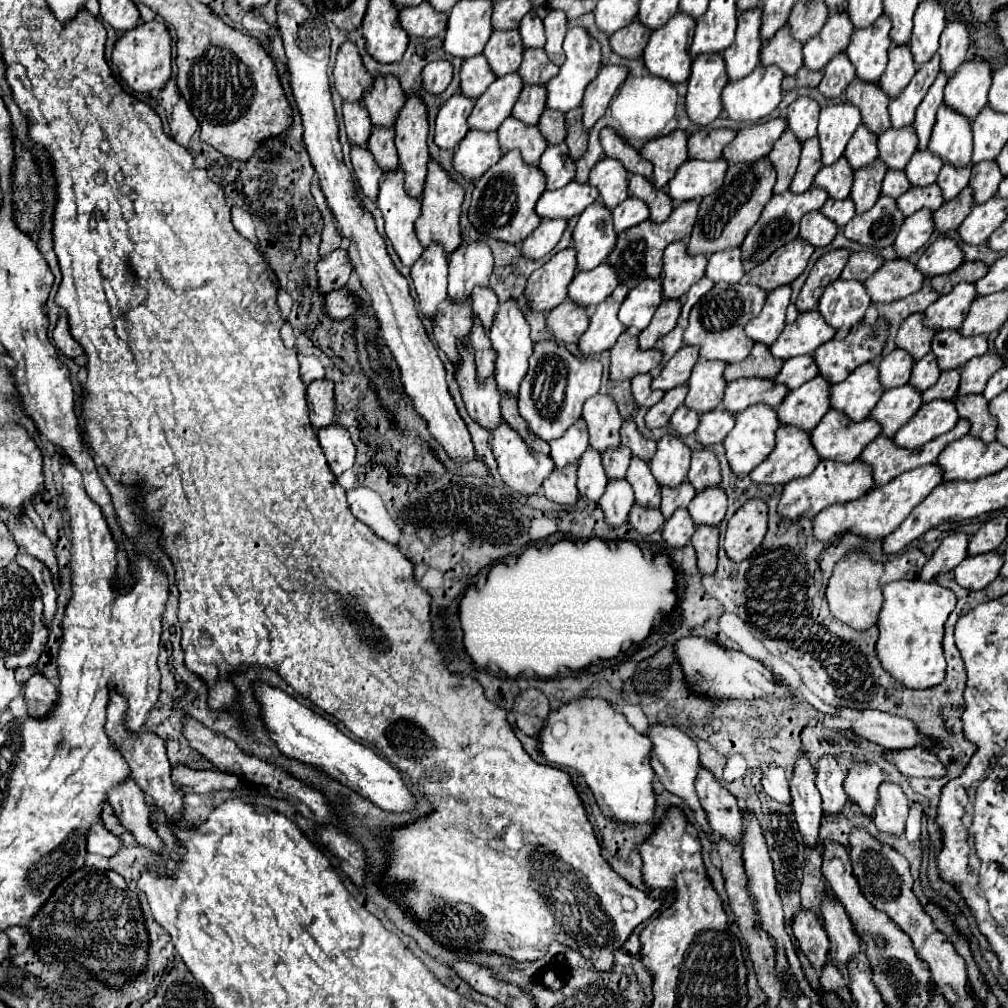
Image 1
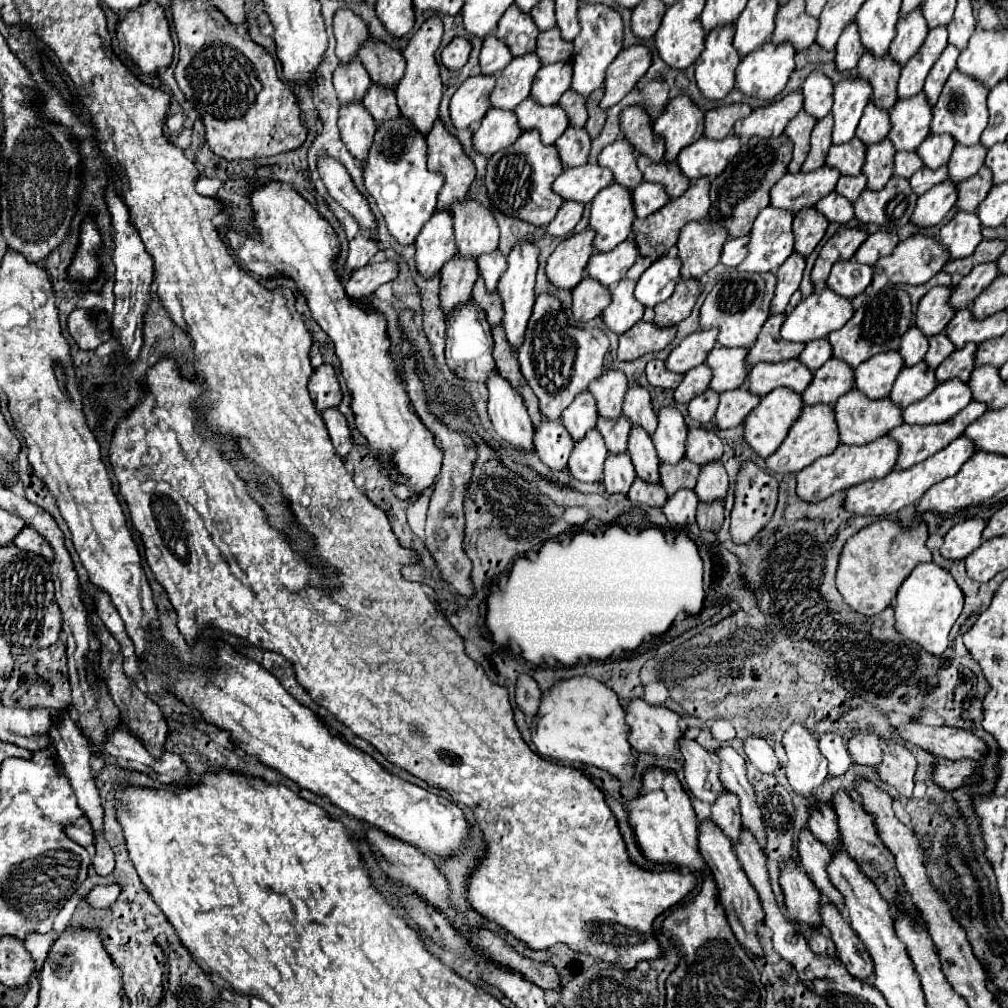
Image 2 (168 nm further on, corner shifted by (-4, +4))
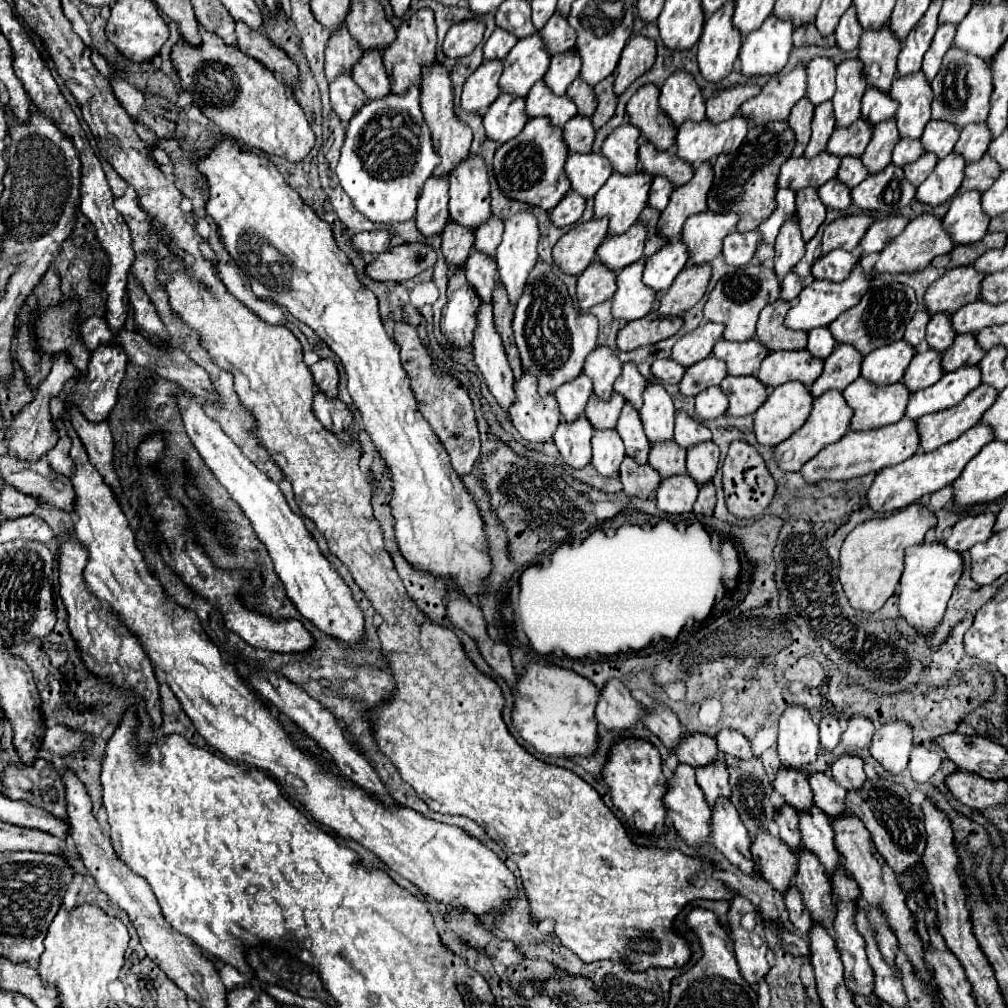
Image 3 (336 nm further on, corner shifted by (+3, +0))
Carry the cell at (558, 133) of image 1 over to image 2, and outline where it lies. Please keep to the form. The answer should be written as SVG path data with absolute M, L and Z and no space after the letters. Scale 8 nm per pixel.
M565 91L557 105L567 113L571 127L583 127L585 125L585 119L587 119L585 99L581 99L579 95L573 95L573 91Z

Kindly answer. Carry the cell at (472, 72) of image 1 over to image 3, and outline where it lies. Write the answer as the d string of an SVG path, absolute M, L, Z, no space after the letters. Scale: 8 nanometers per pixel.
M496 27L496 31L490 35L490 39L484 45L484 57L490 59L504 59L504 55L516 45L518 39L514 39L514 35L510 31L504 31L500 27Z

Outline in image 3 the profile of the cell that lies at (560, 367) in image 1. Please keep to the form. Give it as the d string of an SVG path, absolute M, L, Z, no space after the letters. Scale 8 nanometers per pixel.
M538 261L528 275L522 297L514 315L514 337L520 349L522 367L538 377L540 391L556 391L568 379L582 373L586 355L596 347L598 319L592 313L582 313L574 307L566 285L554 263Z

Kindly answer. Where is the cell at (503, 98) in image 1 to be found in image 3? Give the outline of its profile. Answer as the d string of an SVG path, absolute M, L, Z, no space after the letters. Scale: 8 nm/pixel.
M534 31L530 37L524 37L520 39L512 51L504 57L504 73L500 77L500 89L502 93L512 93L512 95L518 95L518 97L526 97L530 87L542 79L548 71L548 65L550 65L550 53L544 49L544 39L540 37L538 31Z

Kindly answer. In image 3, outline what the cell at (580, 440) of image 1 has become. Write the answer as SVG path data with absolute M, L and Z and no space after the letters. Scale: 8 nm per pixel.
M580 373L576 379L560 385L556 389L554 395L560 403L560 413L566 421L572 421L584 413L590 391L592 391L592 379L586 373Z

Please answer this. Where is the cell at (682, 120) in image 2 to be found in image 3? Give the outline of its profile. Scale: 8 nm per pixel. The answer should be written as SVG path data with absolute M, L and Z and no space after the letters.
M676 71L666 79L660 93L660 107L676 123L676 127L680 127L686 119L706 119L702 89L688 71Z

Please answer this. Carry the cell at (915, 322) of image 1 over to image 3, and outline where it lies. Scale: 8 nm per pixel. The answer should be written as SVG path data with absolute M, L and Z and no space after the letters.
M974 265L948 269L940 279L936 279L926 291L926 309L934 313L954 313L966 303L978 299L982 289L984 273Z

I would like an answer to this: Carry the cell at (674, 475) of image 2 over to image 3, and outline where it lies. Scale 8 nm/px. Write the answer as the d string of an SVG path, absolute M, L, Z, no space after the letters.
M674 441L652 443L648 463L654 465L654 469L660 473L662 479L686 473L686 449L682 449Z

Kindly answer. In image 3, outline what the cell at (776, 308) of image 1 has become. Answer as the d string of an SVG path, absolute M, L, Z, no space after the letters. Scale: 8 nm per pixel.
M796 213L782 225L782 229L776 237L774 251L776 251L774 271L776 271L778 279L782 275L786 275L786 271L790 271L804 257L804 239L802 239L802 231L800 231Z

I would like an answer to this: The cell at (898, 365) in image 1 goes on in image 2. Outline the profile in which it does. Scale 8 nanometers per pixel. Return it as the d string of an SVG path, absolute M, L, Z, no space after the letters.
M911 327L911 329L903 335L901 347L899 347L899 355L903 357L905 367L917 365L917 363L925 357L927 347L929 347L929 343L927 343L925 335L921 335L921 331L917 331L917 327Z

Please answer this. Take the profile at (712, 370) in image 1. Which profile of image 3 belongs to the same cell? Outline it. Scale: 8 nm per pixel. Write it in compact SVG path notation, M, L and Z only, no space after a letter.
M718 339L712 353L716 355L716 359L722 359L728 365L730 375L754 375L770 349L758 339L750 339L744 343Z

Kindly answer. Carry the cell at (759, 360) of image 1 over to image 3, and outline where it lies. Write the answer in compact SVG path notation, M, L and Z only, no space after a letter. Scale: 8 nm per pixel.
M778 299L770 303L758 319L756 337L760 343L768 345L770 351L782 351L782 349L798 351L798 349L804 349L808 343L806 331L792 331L784 325L784 317L788 309L790 309L790 303Z

